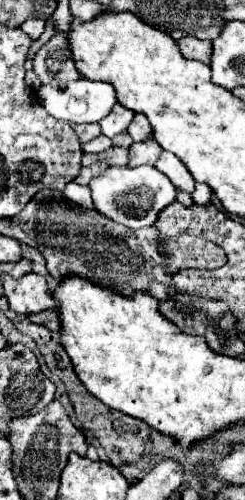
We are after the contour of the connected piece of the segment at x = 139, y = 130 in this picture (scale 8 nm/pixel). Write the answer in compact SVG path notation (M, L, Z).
M134 114L134 120L128 126L128 134L134 138L134 142L142 142L142 140L150 138L152 130L150 130L150 124L144 114Z

